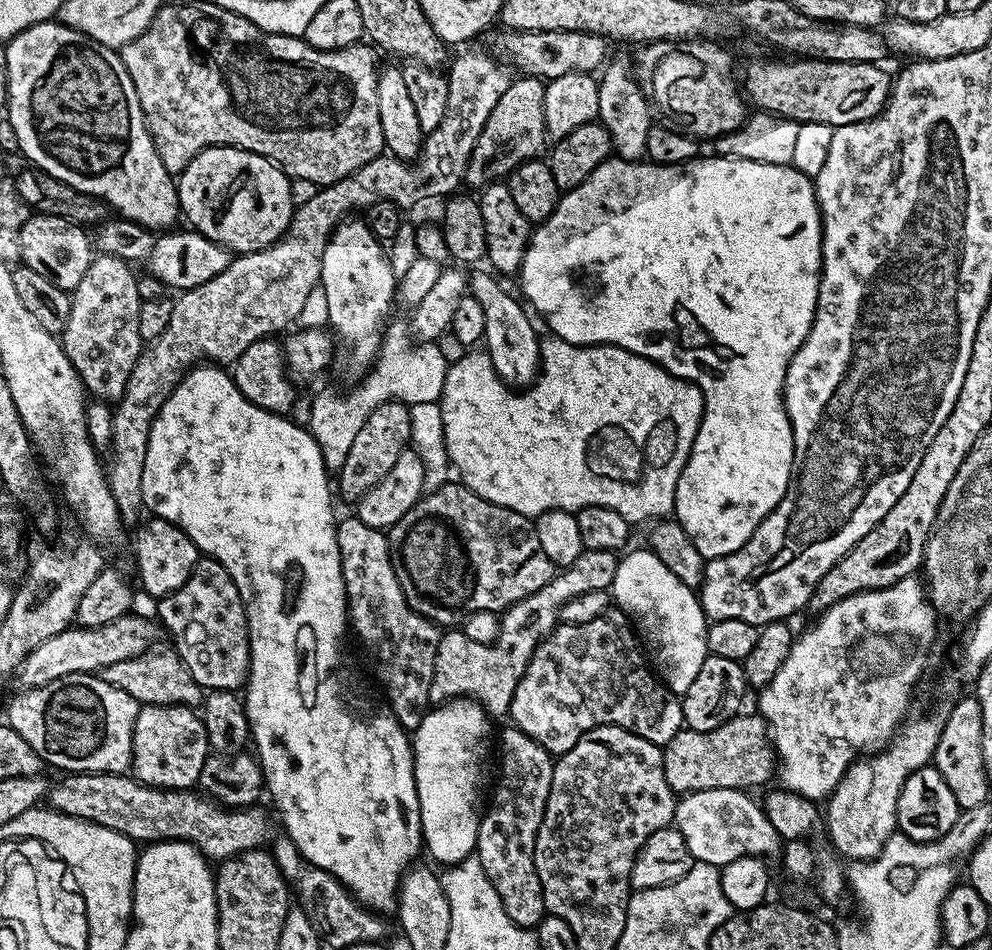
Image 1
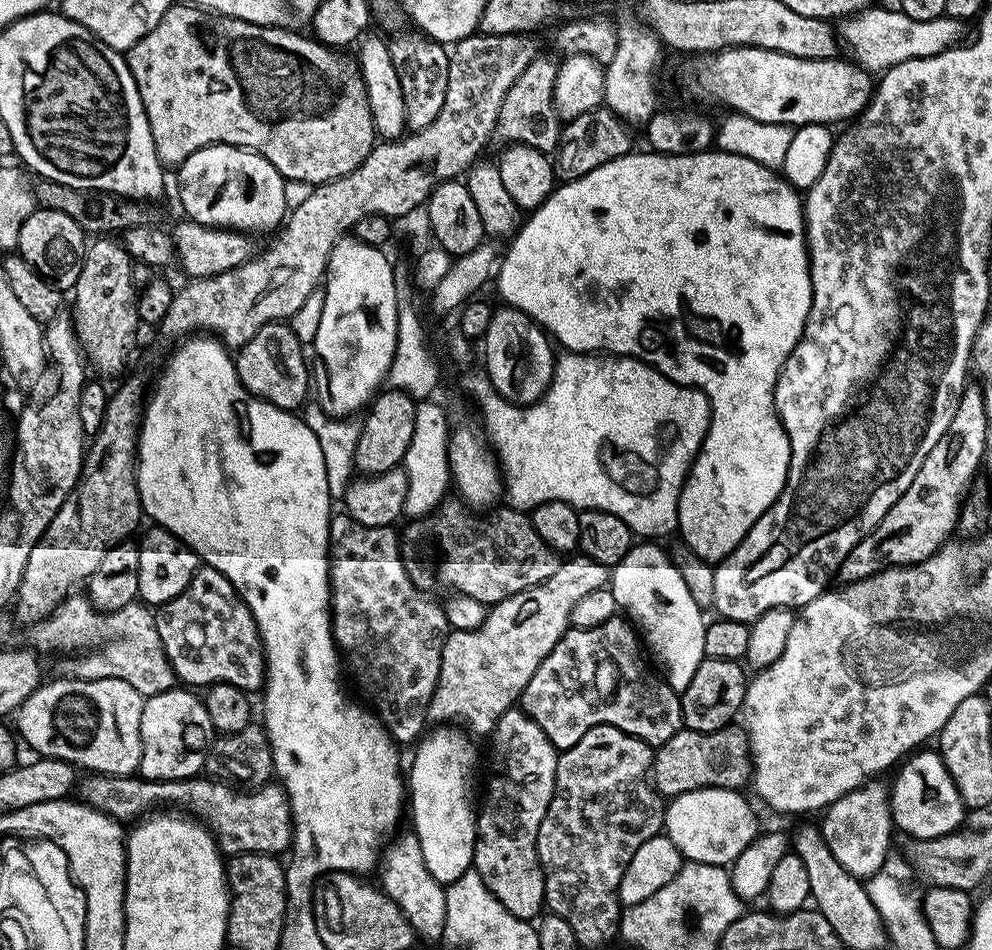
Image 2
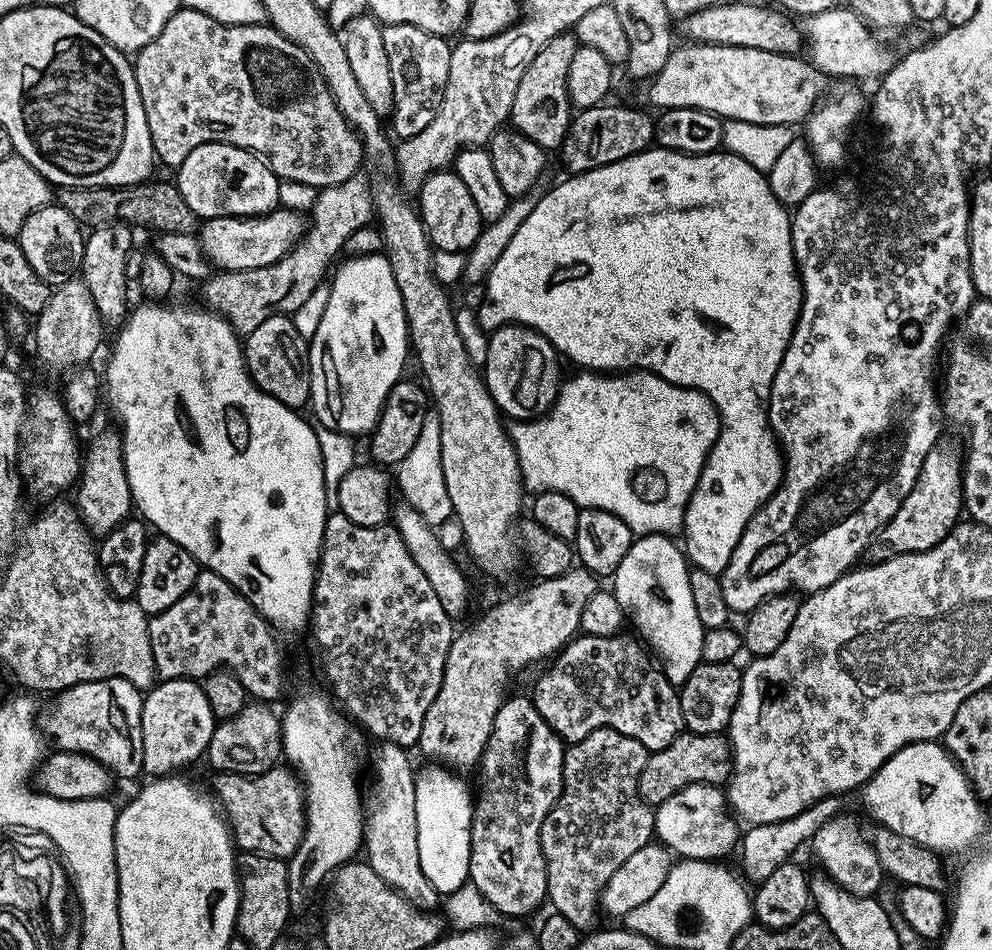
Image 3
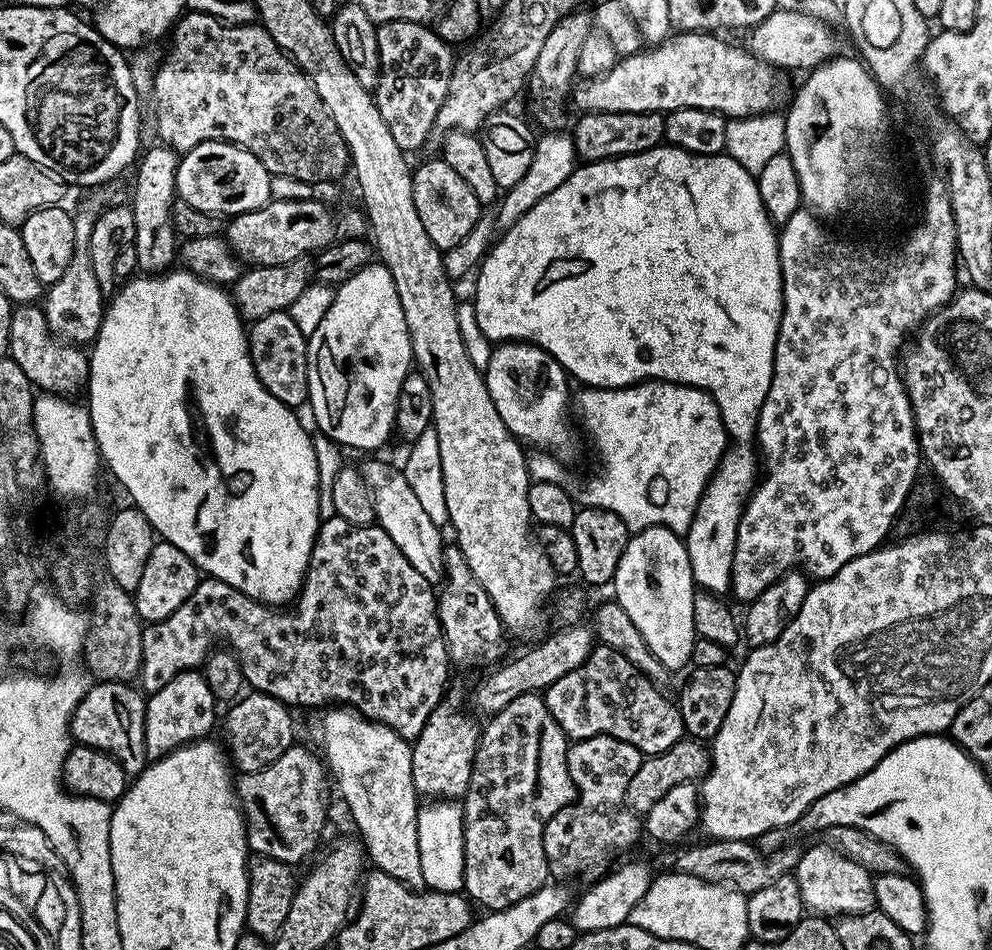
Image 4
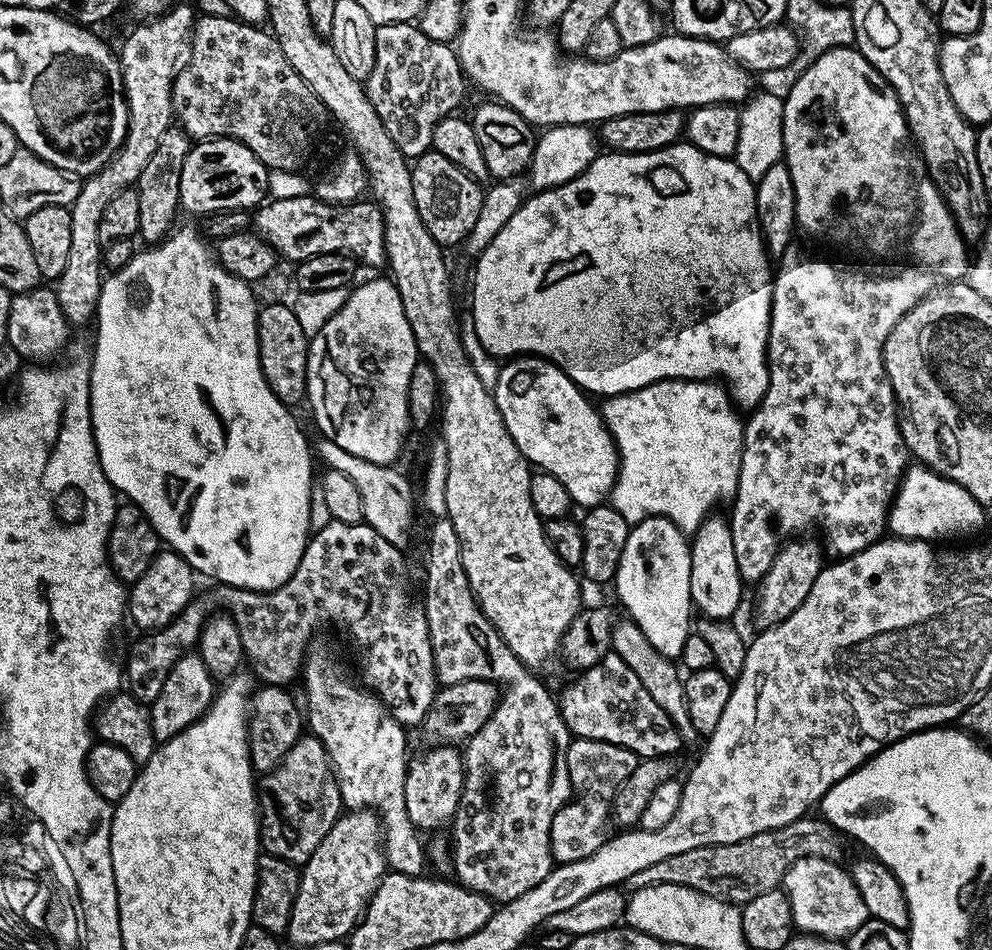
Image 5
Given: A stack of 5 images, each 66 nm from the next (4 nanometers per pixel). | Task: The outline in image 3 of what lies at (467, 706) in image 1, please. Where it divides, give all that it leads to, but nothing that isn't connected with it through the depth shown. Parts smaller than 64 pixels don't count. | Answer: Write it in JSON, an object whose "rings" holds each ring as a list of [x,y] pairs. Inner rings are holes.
{"rings":[[[428,766],[419,769],[416,777],[416,793],[414,794],[414,814],[418,818],[418,862],[422,862],[422,874],[434,886],[434,890],[447,894],[458,890],[469,883],[468,867],[470,866],[470,842],[472,841],[472,809],[474,796],[463,784],[455,771],[443,766]]]}

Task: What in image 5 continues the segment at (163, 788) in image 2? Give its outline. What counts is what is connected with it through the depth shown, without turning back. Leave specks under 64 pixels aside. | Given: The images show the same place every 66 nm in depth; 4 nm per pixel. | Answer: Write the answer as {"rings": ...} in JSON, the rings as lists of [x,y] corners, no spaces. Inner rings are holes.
{"rings":[[[311,734],[301,735],[300,739],[290,746],[286,758],[273,772],[267,773],[258,784],[258,811],[260,813],[260,846],[269,856],[277,856],[290,863],[302,866],[318,850],[318,842],[326,838],[330,826],[342,814],[340,787],[332,763],[322,746],[322,742]]]}

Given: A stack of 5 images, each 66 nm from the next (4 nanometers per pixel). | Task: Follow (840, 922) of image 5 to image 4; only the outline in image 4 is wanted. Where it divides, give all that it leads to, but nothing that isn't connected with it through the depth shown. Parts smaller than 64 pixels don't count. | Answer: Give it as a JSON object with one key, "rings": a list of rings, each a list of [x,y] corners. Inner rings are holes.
{"rings":[[[827,842],[816,844],[813,848],[805,847],[801,851],[794,875],[798,890],[802,892],[805,909],[809,913],[825,918],[839,918],[873,911],[876,903],[873,873]]]}

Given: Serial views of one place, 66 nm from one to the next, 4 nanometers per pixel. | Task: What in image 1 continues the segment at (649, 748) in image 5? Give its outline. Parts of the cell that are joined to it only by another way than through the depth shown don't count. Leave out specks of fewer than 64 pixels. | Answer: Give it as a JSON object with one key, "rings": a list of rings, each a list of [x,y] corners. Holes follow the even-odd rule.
{"rings":[[[610,606],[590,622],[557,623],[551,634],[534,650],[518,682],[518,690],[514,690],[510,720],[515,727],[534,738],[534,742],[541,744],[556,758],[570,750],[574,742],[582,738],[582,734],[603,724],[625,728],[661,746],[668,744],[670,738],[674,738],[674,734],[678,734],[684,728],[680,696],[671,692],[650,667],[638,643],[631,619],[615,606]]]}

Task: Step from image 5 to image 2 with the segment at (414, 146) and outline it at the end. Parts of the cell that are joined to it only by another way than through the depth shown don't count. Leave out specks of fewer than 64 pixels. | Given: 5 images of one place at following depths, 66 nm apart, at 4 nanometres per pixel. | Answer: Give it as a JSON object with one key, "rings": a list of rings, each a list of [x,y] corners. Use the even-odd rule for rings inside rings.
{"rings":[[[423,34],[416,36],[393,35],[388,44],[390,58],[394,58],[394,70],[398,70],[398,83],[402,86],[402,102],[406,106],[406,125],[412,132],[422,130],[438,118],[442,102],[446,102],[449,49],[445,45],[429,40]]]}

